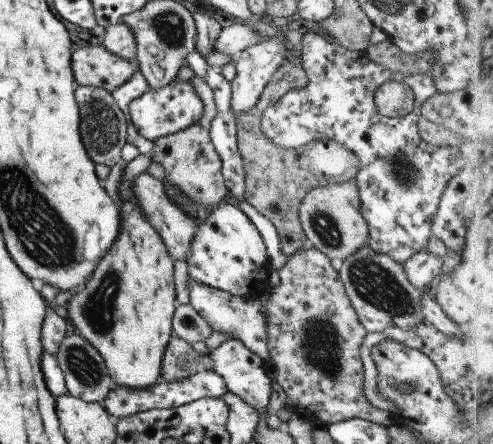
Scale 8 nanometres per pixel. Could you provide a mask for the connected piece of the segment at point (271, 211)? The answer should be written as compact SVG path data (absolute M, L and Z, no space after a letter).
M285 62L268 81L256 106L247 113L235 117L237 145L246 173L245 199L276 227L282 252L287 257L304 250L309 245L297 212L308 192L332 182L354 181L361 167L356 155L345 151L345 146L336 141L312 141L297 149L283 149L272 144L264 136L261 129L262 113L270 105L276 104L288 91L303 89L307 82L307 74L300 62L296 64Z

